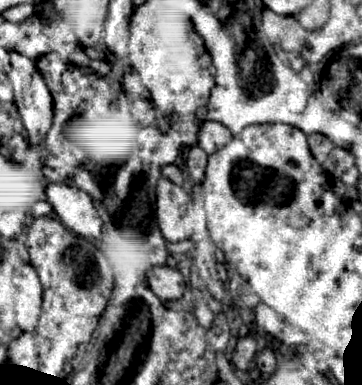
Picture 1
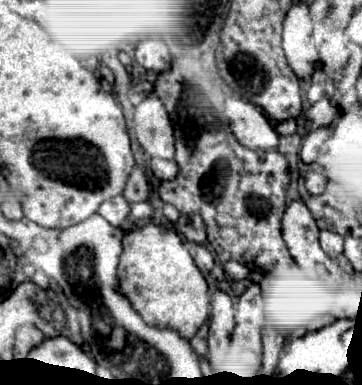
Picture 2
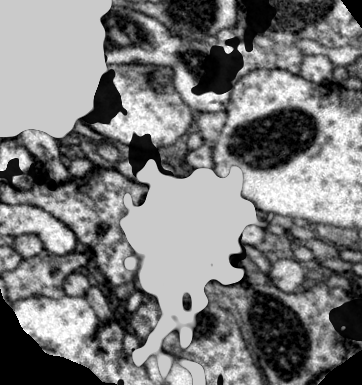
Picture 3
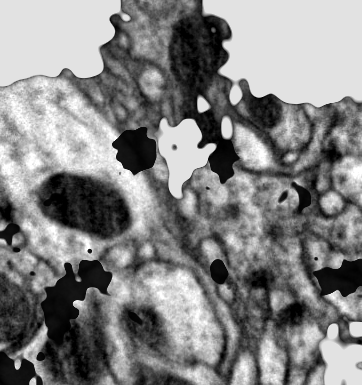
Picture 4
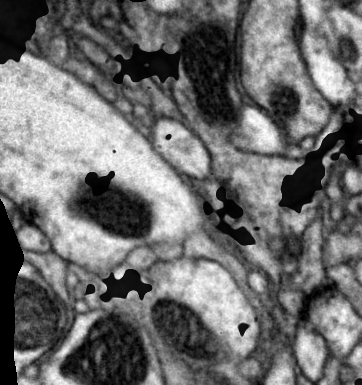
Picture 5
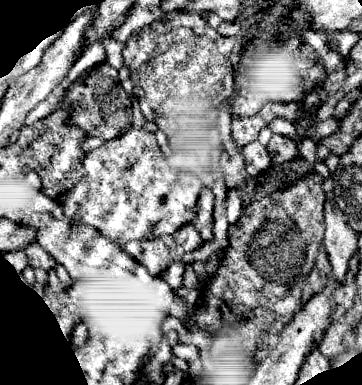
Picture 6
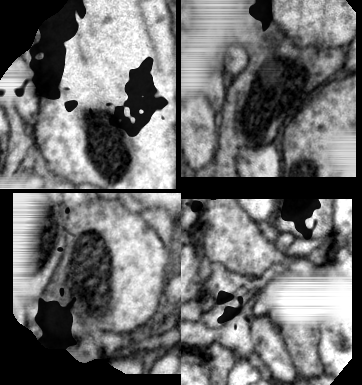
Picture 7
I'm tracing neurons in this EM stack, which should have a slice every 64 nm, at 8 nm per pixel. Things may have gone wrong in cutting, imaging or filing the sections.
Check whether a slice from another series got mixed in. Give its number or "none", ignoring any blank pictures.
6

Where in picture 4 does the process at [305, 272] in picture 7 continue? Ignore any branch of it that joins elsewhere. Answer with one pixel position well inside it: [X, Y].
[188, 41]

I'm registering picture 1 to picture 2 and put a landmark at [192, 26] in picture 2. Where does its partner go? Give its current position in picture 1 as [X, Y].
[132, 313]

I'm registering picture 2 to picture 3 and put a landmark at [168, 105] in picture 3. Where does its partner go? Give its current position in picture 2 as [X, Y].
[129, 257]

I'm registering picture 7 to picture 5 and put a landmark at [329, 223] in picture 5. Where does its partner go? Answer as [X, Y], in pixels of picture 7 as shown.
[248, 311]

